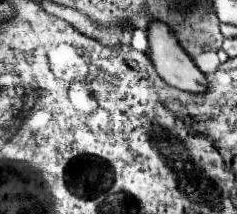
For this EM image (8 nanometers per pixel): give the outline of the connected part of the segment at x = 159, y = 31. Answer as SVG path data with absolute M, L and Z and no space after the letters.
M152 20L146 34L150 44L148 58L166 84L188 92L206 90L204 74L184 52L184 48L174 36L174 30L170 30L168 24L162 24L162 20Z

